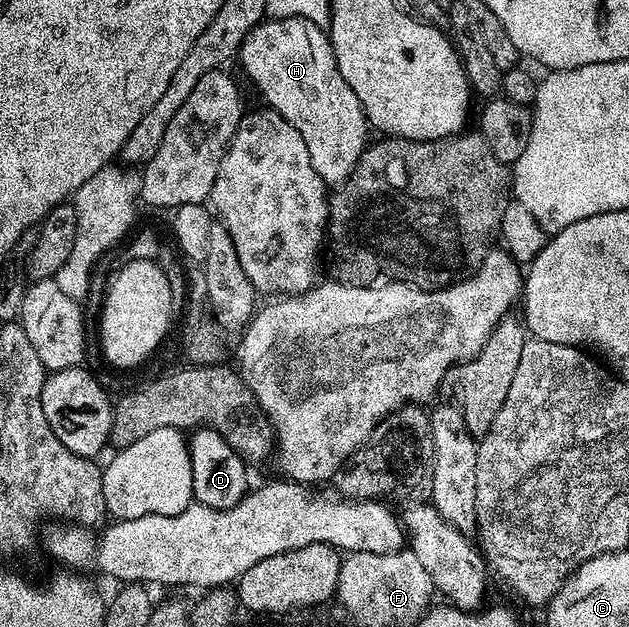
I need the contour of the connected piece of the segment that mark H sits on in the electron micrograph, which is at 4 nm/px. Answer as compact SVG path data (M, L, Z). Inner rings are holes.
M269 18L261 21L243 40L239 51L240 62L242 72L261 93L265 101L262 103L268 109L279 112L279 116L283 116L283 120L287 120L287 124L303 136L303 144L307 144L307 152L311 152L311 164L315 164L315 172L319 172L321 179L326 184L344 182L367 148L365 137L371 134L371 130L359 104L359 96L351 92L347 80L343 80L339 72L328 33L318 23L306 18Z

